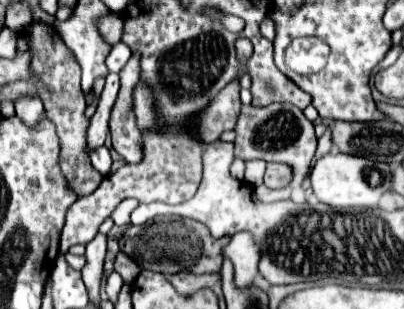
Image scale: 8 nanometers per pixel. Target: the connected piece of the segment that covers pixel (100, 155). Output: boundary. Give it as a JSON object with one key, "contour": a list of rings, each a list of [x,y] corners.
{"contour":[[[98,147],[92,155],[92,165],[96,171],[100,171],[104,177],[110,173],[110,167],[112,167],[112,159],[110,159],[110,151],[106,147]]]}

